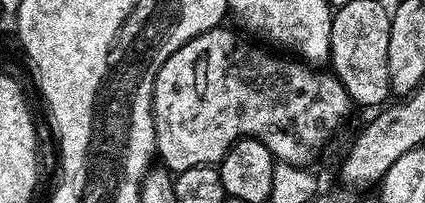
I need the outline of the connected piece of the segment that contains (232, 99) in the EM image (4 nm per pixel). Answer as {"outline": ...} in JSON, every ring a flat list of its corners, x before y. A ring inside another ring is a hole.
{"outline":[[218,26,207,30,203,34,196,36,191,42,179,46,179,50,175,50,175,54,171,54,171,58,167,58,167,62,163,62,163,66,155,78,155,86,153,87,153,125,155,126,155,142,157,143,156,155,159,157,160,163,174,174,204,164,217,166,220,165,222,158,231,150,231,146,236,140,248,138,263,142,263,146,267,146,267,150,271,150,274,161,293,164,299,168,312,165,312,160,324,150,325,143,344,126,349,111,354,111,353,99,347,94,347,90,343,90,343,86,338,82,332,71,318,70,316,67,310,66,300,59,290,58,288,55,285,55,286,57,276,56,275,53,268,52,268,50,273,51,268,47,265,47,266,49,256,48,255,45,248,44,248,42,253,42,246,39,244,35,241,35,242,37,236,36,231,29,225,27]]}

